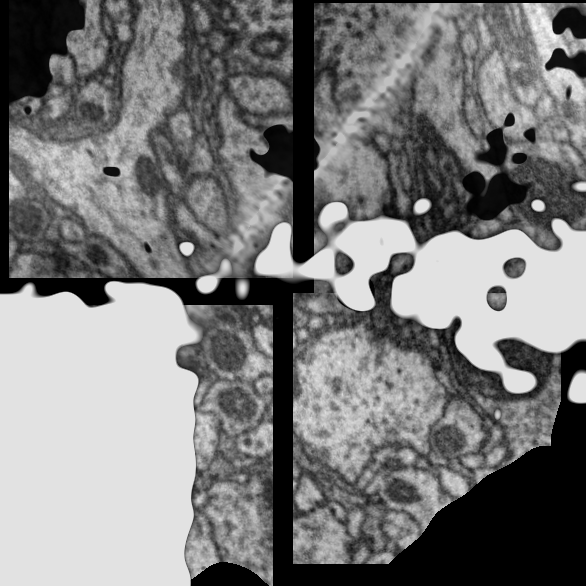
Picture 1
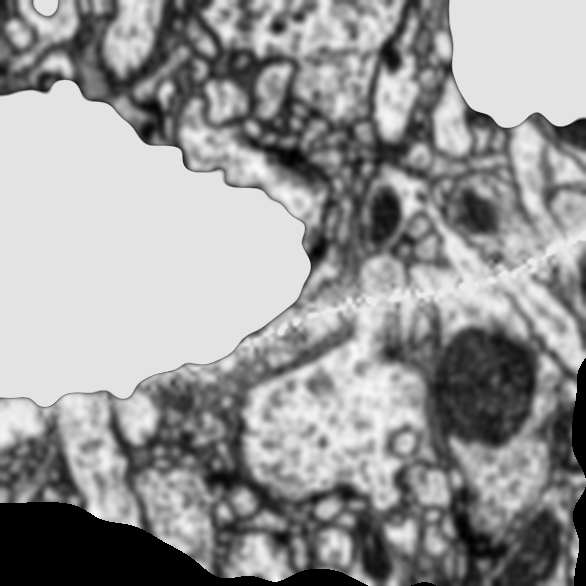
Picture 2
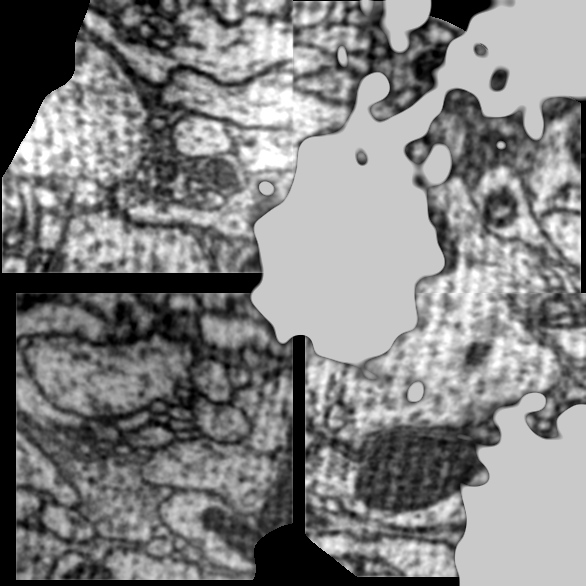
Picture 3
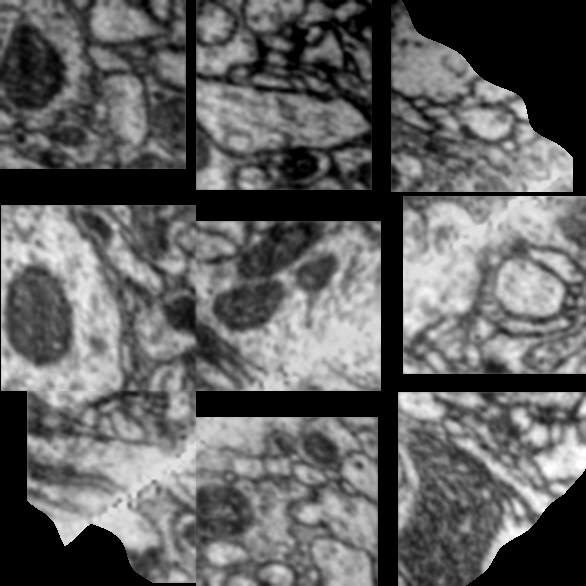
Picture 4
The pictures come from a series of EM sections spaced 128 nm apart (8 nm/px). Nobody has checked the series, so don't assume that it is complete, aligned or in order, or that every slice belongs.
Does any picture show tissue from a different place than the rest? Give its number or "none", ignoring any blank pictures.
none

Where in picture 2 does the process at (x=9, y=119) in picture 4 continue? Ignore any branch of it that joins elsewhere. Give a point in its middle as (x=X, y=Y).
(x=246, y=503)

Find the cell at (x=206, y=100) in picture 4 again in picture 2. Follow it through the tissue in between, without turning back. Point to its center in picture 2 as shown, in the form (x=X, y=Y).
(x=97, y=465)

